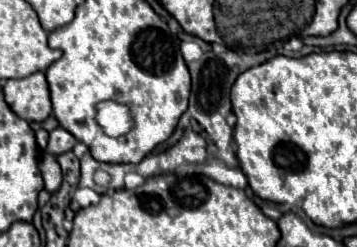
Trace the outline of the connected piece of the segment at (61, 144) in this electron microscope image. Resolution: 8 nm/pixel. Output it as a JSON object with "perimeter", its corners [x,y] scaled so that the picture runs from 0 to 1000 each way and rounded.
{"perimeter":[[[154,518],[143,543],[137,543],[137,583],[126,599],[132,623],[148,623],[148,632],[165,632],[165,623],[182,623],[193,615],[204,591],[216,583],[216,567],[176,518]]]}

